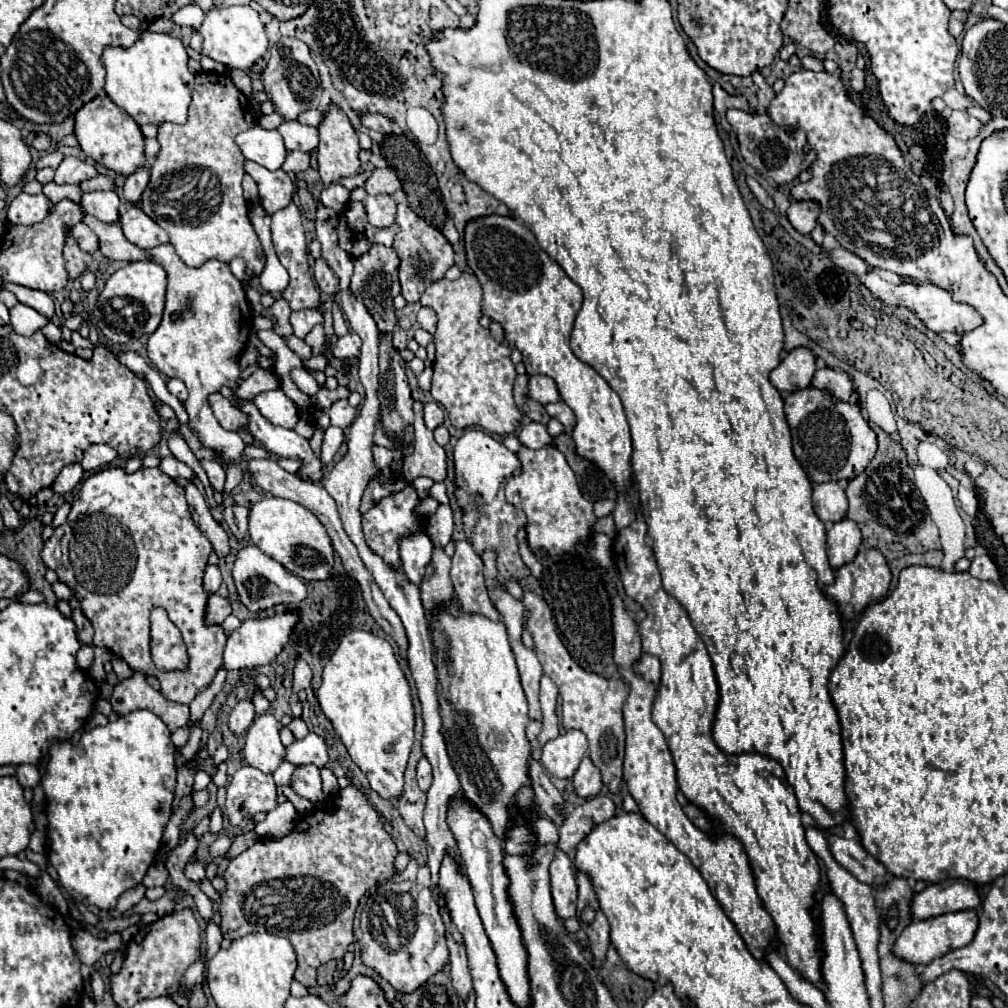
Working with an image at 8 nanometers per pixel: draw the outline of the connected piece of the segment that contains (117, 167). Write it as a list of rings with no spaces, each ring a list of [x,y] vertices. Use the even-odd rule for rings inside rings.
[[[95,97],[87,103],[83,103],[81,109],[75,111],[75,137],[83,149],[83,153],[91,159],[95,159],[99,165],[119,173],[119,175],[129,175],[137,165],[145,165],[145,155],[143,155],[143,143],[145,137],[139,129],[139,125],[129,117],[121,107],[117,107],[109,97]]]

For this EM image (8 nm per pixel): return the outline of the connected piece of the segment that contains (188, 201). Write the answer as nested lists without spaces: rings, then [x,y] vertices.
[[[197,73],[185,125],[159,125],[157,141],[161,149],[151,165],[151,179],[139,205],[169,233],[175,253],[191,267],[203,265],[209,257],[225,263],[243,257],[255,275],[265,267],[265,255],[243,199],[241,179],[245,157],[233,141],[237,133],[253,125],[255,117],[249,99],[227,75],[219,73]]]

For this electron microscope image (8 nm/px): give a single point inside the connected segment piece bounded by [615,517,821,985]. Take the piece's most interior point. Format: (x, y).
(749, 794)

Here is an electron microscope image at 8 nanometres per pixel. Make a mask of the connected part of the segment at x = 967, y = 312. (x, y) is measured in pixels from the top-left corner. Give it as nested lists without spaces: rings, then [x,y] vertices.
[[[869,271],[865,273],[865,281],[863,285],[871,291],[871,295],[875,299],[879,299],[885,305],[891,307],[907,307],[909,311],[913,311],[921,323],[939,333],[939,331],[953,331],[953,333],[961,333],[961,329],[975,329],[977,325],[981,325],[981,317],[977,317],[975,309],[969,309],[969,305],[961,305],[955,303],[949,293],[945,293],[945,289],[937,289],[935,285],[929,283],[889,283],[885,279],[881,279],[881,275],[877,271]]]

